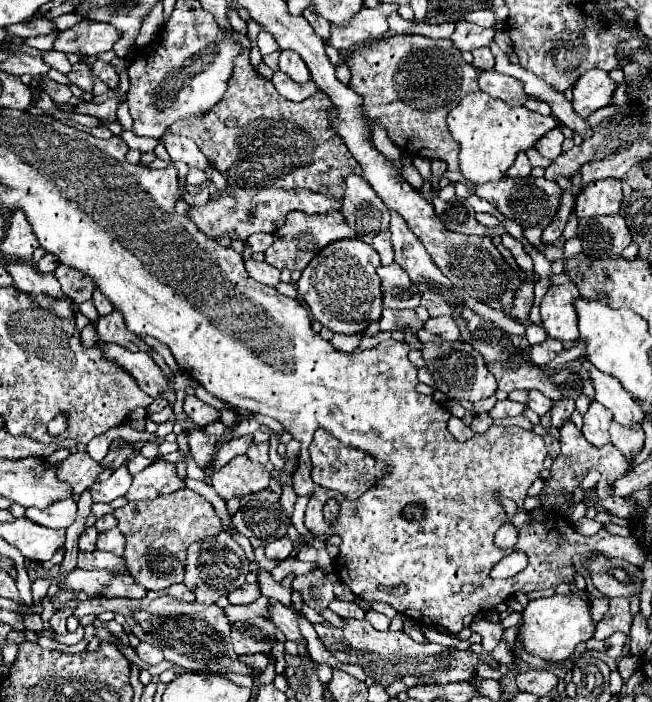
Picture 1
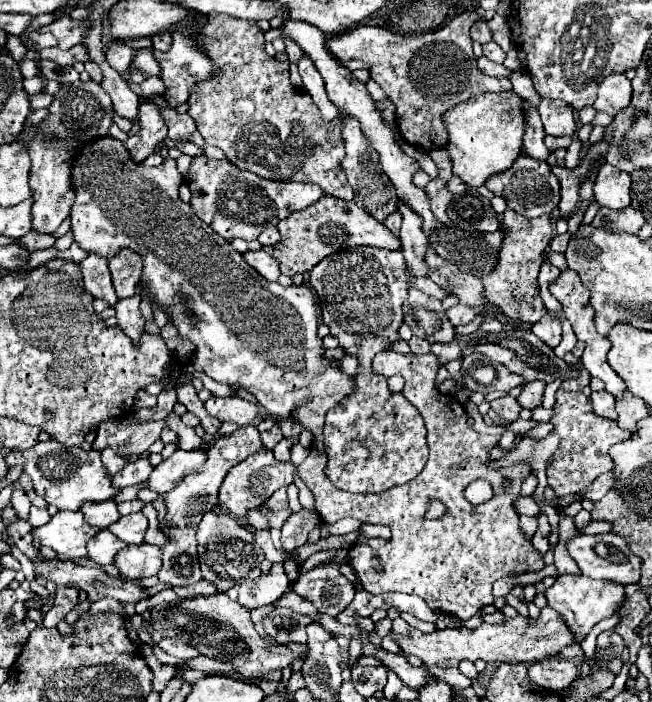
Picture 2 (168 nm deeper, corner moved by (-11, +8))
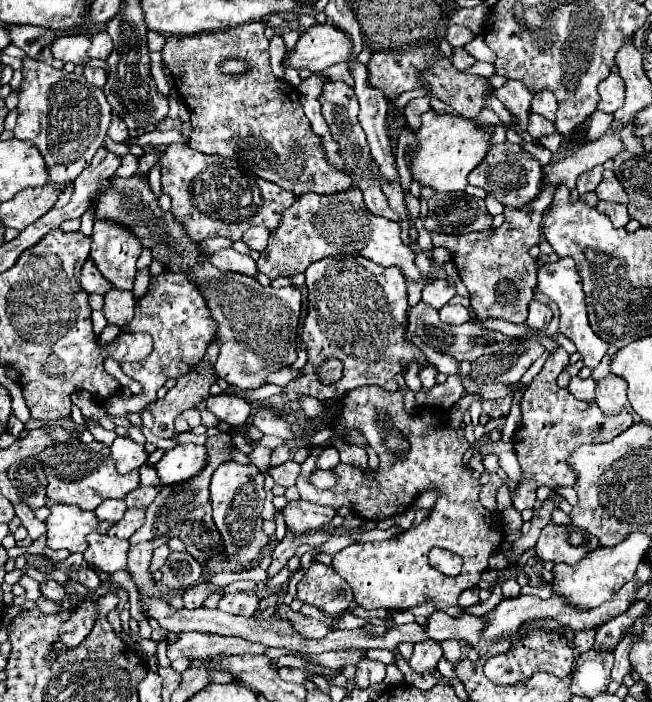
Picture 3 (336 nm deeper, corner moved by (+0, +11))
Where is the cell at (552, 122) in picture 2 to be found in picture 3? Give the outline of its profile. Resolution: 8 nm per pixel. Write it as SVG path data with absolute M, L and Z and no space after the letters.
M540 90L534 94L534 100L532 100L532 114L538 114L538 116L544 116L546 120L554 122L556 120L556 98L552 92L548 90Z

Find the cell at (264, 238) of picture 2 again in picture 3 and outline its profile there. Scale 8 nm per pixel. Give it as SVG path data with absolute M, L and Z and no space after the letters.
M256 226L256 228L248 228L248 232L244 232L242 240L252 248L252 250L258 250L262 252L268 244L268 236L270 232L264 228L264 226Z

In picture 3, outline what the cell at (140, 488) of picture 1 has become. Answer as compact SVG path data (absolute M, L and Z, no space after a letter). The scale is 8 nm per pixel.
M182 444L168 450L156 464L156 472L162 484L178 484L202 470L206 464L204 446Z

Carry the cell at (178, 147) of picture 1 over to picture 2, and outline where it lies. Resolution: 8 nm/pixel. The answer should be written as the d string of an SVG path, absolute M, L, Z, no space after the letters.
M139 95L139 101L149 101L159 107L159 113L169 129L171 141L189 141L189 135L197 129L191 115L179 115L175 109L167 107L167 101L163 95Z

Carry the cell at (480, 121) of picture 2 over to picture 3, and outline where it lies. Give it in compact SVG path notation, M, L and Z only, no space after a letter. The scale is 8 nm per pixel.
M428 110L422 114L422 126L416 130L418 152L412 154L412 176L422 186L432 186L436 192L458 192L464 190L466 176L484 160L488 148L492 146L492 132L474 118L464 118L458 114Z

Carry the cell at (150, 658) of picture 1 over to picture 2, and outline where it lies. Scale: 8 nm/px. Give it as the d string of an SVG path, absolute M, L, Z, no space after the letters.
M165 637L165 639L159 643L159 647L161 647L165 653L175 655L175 657L179 657L179 659L183 659L183 661L189 661L189 659L195 659L195 657L201 655L193 645L187 645L187 643L183 643L183 641L175 641L175 639L169 639L169 637Z

